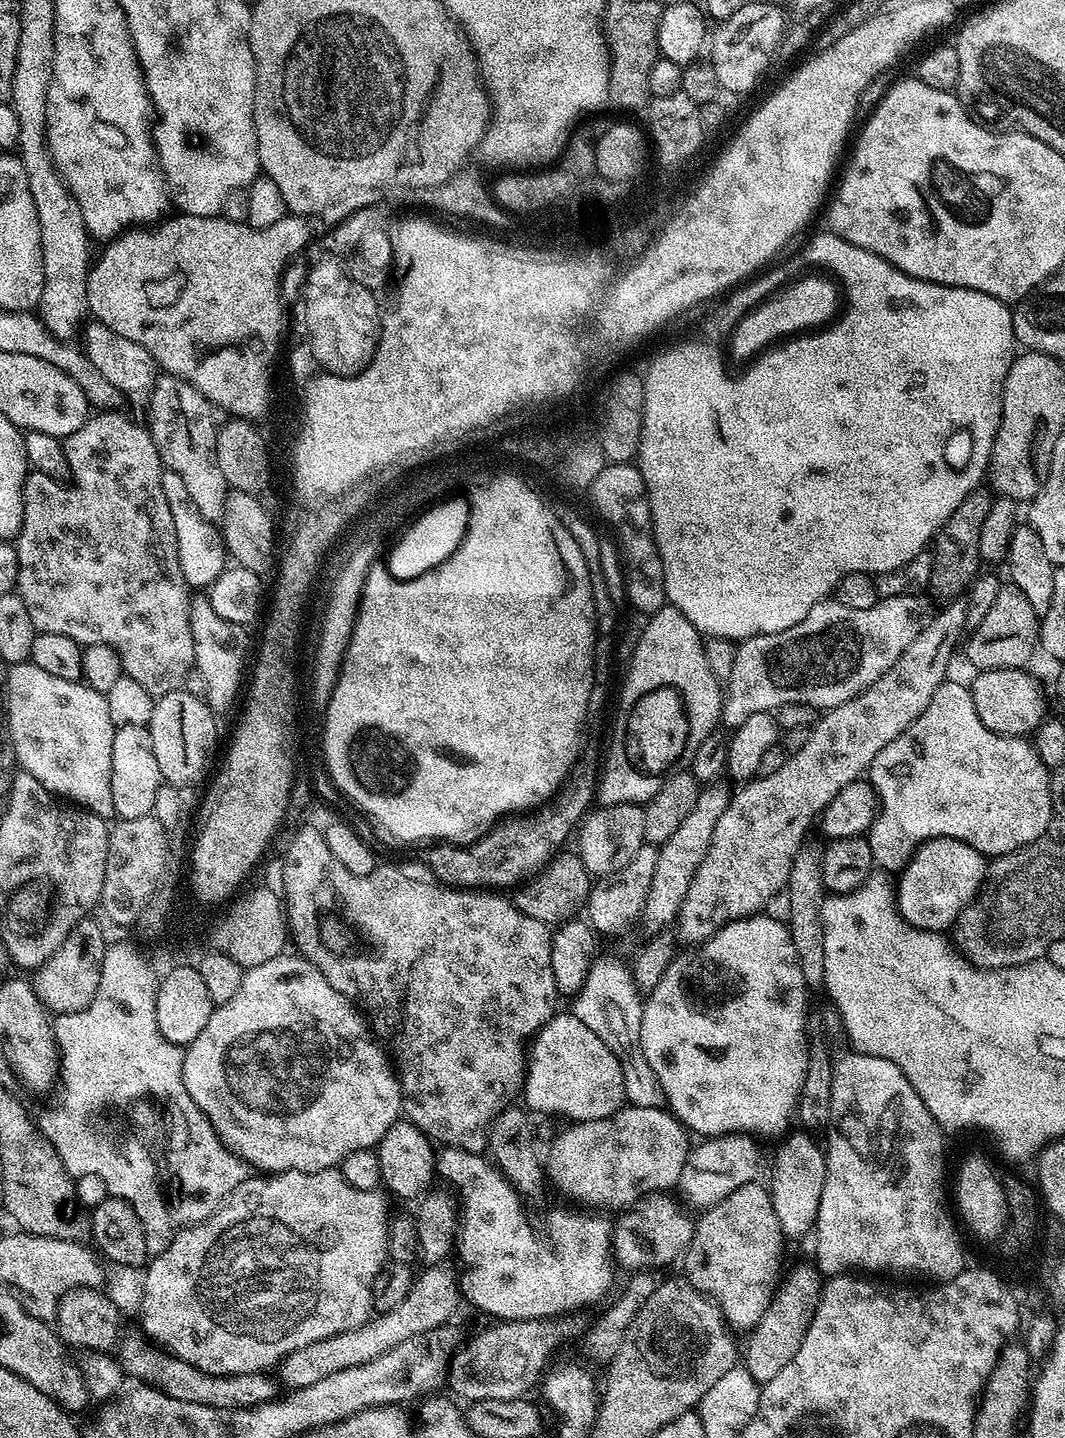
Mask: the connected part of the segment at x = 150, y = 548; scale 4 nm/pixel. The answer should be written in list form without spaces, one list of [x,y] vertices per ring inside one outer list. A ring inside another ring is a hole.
[[[101,411],[64,440],[72,493],[69,494],[67,483],[43,476],[41,472],[33,471],[25,480],[28,528],[20,528],[20,531],[24,533],[24,556],[28,556],[28,560],[24,560],[24,572],[17,570],[14,588],[16,592],[24,588],[20,596],[28,596],[28,604],[32,604],[26,611],[37,632],[66,634],[66,638],[74,638],[81,646],[105,644],[112,647],[120,659],[123,675],[134,678],[138,686],[143,686],[153,698],[159,698],[183,689],[186,672],[196,663],[193,609],[188,608],[190,589],[182,574],[182,562],[178,560],[174,518],[166,502],[166,490],[162,488],[166,469],[147,427],[118,413]],[[46,487],[60,500],[69,494],[68,505],[62,506],[52,493],[46,492]],[[52,512],[64,516],[60,528],[52,528]],[[40,548],[44,548],[44,564],[60,568],[64,576],[32,576],[32,560],[36,560]],[[80,548],[84,548],[88,560],[80,560]]]

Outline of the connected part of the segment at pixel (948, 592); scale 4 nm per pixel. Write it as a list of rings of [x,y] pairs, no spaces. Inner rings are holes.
[[[991,487],[973,488],[966,494],[966,498],[962,498],[958,510],[954,510],[950,518],[946,518],[946,522],[934,537],[930,588],[933,593],[936,591],[944,602],[963,597],[971,589],[973,581],[981,571],[982,561],[978,538],[982,538],[982,522],[986,522],[986,514],[990,514],[993,499],[994,492]]]

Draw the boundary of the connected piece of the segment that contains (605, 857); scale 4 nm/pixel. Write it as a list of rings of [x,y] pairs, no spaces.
[[[606,804],[593,807],[578,825],[578,837],[580,836],[578,855],[586,866],[589,877],[611,878],[621,872],[646,842],[645,834],[646,818],[641,805]]]

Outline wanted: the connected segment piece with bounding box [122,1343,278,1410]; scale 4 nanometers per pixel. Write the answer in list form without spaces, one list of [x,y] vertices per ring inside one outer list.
[[[147,1343],[144,1344],[138,1345],[133,1352],[128,1352],[124,1358],[122,1357],[123,1371],[129,1377],[137,1376],[145,1385],[160,1389],[170,1398],[178,1398],[182,1402],[194,1402],[222,1410],[259,1408],[260,1405],[277,1399],[277,1381],[275,1379],[272,1381],[271,1375],[263,1372],[251,1372],[237,1376],[207,1376],[202,1370],[182,1362],[177,1356],[165,1354]]]

